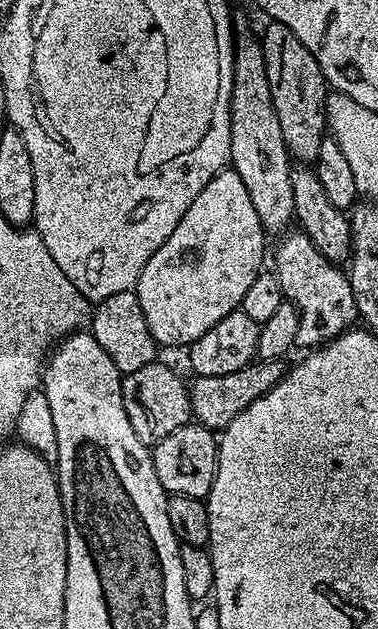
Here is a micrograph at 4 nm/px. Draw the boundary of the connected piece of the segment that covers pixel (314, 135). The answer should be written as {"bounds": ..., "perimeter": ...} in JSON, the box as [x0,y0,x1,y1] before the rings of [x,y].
{"bounds":[259,21,327,162],"perimeter":[[[269,21],[266,26],[265,34],[260,34],[259,40],[265,56],[267,83],[271,87],[275,115],[279,115],[279,127],[283,131],[283,143],[294,162],[316,162],[319,143],[327,133],[325,76],[319,63],[315,63],[315,55],[311,55],[311,51],[299,43],[291,27],[283,27],[283,23],[278,21]]]}

